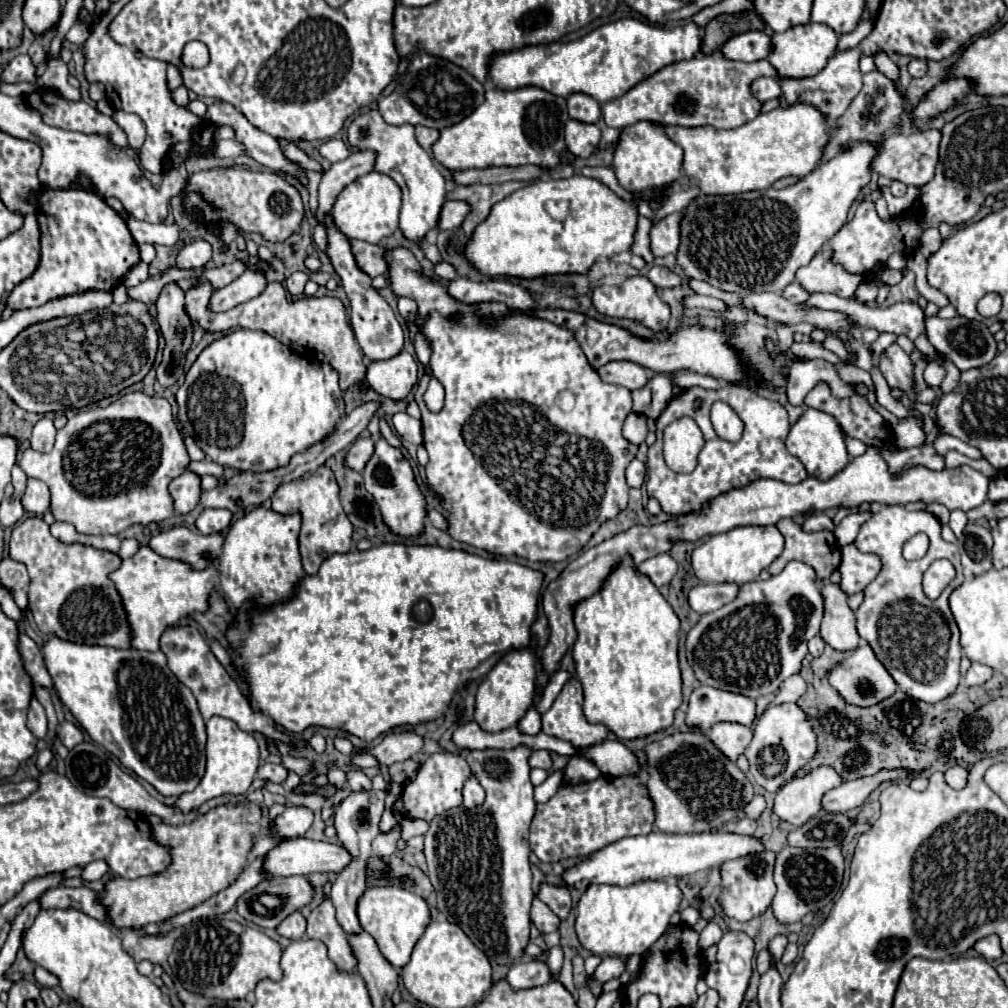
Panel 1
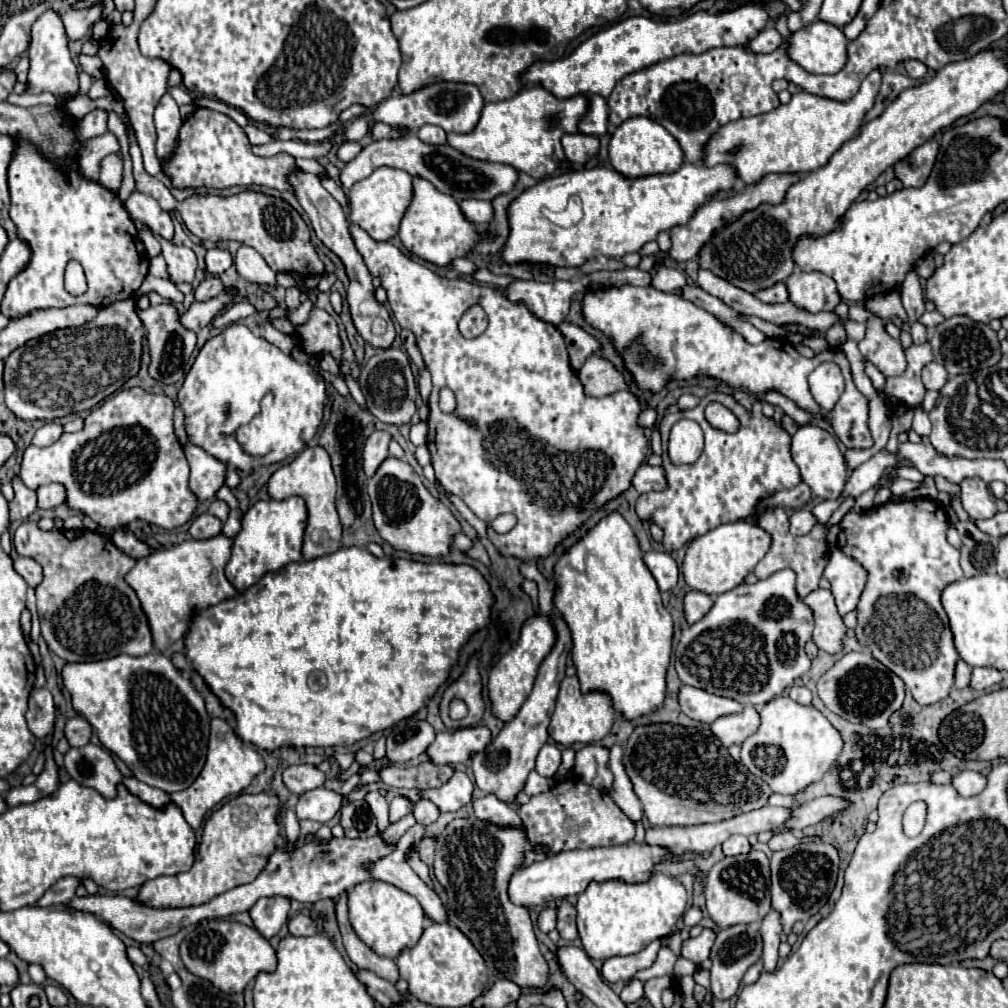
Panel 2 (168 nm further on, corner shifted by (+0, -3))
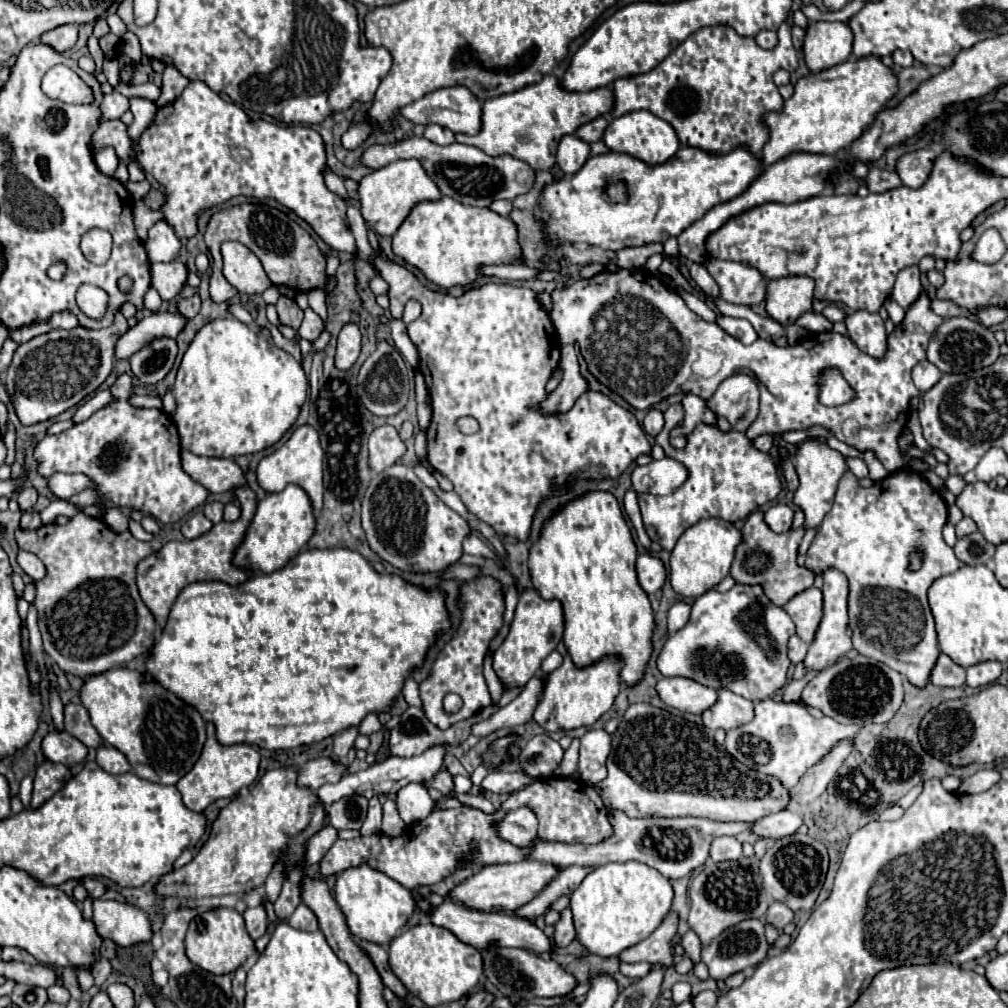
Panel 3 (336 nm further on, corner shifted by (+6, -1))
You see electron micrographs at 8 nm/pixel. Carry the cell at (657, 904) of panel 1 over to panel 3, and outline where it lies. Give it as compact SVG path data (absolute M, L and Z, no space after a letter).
M638 861L606 863L590 871L572 891L570 909L580 943L594 955L614 957L646 939L672 909L672 885L656 869Z

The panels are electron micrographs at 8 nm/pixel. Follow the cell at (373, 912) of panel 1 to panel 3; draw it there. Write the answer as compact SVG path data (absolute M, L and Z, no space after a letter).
M358 865L336 875L334 897L346 917L352 935L356 939L372 941L378 945L386 945L396 937L396 933L408 923L416 905L412 893L406 887L380 871L370 869L368 865Z

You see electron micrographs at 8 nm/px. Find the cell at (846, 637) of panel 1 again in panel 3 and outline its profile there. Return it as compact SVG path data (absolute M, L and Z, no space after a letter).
M810 587L794 595L782 609L792 617L796 625L796 635L804 643L810 643L822 619L822 591L816 587Z

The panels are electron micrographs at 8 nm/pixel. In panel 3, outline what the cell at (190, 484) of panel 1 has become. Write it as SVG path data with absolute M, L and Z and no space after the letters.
M182 451L182 469L210 493L226 493L246 485L244 471L234 459L200 457L190 451Z

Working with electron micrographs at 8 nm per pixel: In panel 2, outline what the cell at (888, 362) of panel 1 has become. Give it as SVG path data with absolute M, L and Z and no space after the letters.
M880 317L866 321L866 337L858 343L864 359L872 361L886 377L902 375L906 371L906 355L900 341L892 339Z

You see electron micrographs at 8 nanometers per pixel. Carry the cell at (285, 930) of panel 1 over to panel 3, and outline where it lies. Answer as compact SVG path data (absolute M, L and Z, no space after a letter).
M300 903L296 907L296 911L290 915L288 923L294 927L294 929L302 929L302 931L316 931L318 929L318 919L316 915L304 905Z

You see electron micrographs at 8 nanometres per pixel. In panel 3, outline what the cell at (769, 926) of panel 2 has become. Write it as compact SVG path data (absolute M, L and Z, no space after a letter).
M774 901L766 913L766 923L774 925L778 931L782 931L792 919L794 919L794 911L788 905L782 905L778 901Z

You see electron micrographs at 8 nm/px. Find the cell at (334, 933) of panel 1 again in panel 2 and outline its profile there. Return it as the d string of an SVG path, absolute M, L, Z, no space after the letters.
M358 969L358 971L354 971L354 975L356 975L356 979L360 979L360 983L366 987L366 991L374 997L374 1001L382 1003L384 1007L398 1003L404 997L394 989L392 983L388 983L386 979L380 979L378 975L372 975L372 971Z

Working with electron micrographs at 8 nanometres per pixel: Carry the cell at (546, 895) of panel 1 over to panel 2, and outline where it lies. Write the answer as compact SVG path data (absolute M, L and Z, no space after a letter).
M562 901L562 905L558 907L558 931L560 931L560 937L566 941L574 941L578 937L576 909L568 901Z

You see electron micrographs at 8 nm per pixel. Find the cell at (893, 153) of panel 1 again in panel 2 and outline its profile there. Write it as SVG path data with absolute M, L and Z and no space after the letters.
M930 139L894 165L894 173L904 183L904 187L922 187L926 183L934 167L936 153L938 153L938 143L936 139Z

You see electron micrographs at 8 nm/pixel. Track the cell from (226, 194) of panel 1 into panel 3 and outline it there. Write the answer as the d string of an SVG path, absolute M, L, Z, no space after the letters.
M242 203L238 207L218 211L212 215L208 229L206 229L206 247L212 255L212 275L210 275L210 297L216 303L226 303L236 295L236 289L224 277L222 273L223 261L220 251L222 241L240 241L242 245L250 247L250 251L260 259L266 275L274 285L284 285L290 289L326 289L328 277L326 277L326 259L322 251L318 249L316 241L310 237L308 231L304 231L296 221L288 219L282 211L266 207L266 205L252 205Z

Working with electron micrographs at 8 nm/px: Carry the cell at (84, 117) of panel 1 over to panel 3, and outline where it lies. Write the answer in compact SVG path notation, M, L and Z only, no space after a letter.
M110 93L110 95L104 95L104 101L102 101L102 121L108 121L108 119L120 119L122 113L126 113L130 109L130 99L124 97L122 93Z

